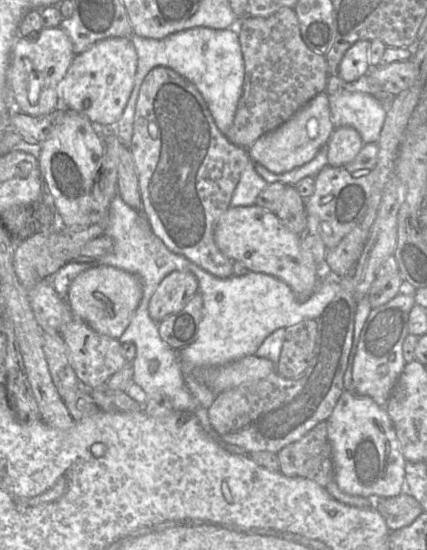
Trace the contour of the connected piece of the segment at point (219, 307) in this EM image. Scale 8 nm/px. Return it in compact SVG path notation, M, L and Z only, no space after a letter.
M326 268L322 271L316 291L305 302L299 302L291 288L272 275L250 271L242 276L219 278L209 274L211 280L216 280L220 285L208 286L213 297L208 308L203 305L197 339L178 350L184 383L203 408L209 409L216 395L199 382L200 370L254 355L263 341L275 330L287 328L305 319L316 320L323 313L339 290L339 276L329 273Z

